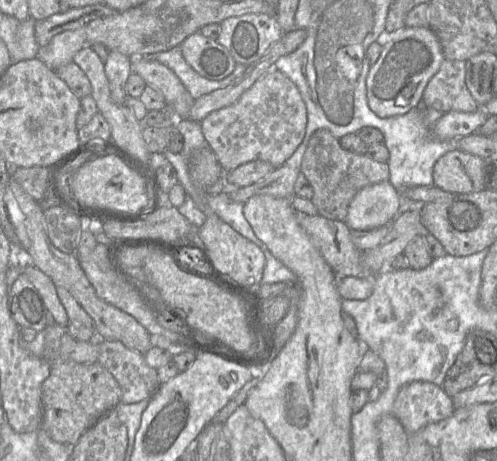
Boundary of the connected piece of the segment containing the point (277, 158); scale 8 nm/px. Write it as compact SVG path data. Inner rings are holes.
M274 68L261 76L236 102L208 114L200 125L225 173L255 160L266 161L277 168L302 142L307 112L296 85Z

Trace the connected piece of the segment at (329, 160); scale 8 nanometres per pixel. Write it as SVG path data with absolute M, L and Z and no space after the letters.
M325 129L312 134L300 170L313 188L311 201L317 207L318 214L338 221L345 220L349 204L363 187L389 180L387 162L379 162L365 154L353 153L342 148L339 139Z

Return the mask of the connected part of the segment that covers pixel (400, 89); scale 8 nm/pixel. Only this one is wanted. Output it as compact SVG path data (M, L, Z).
M404 26L387 36L380 56L370 67L366 78L369 108L378 117L388 118L421 106L424 89L443 61L439 39L429 27Z

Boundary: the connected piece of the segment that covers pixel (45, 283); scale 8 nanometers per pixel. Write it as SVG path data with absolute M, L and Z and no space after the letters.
M27 265L22 268L22 274L25 274L38 290L47 310L53 315L55 323L67 328L70 324L69 318L57 295L56 286L51 278L35 265Z

